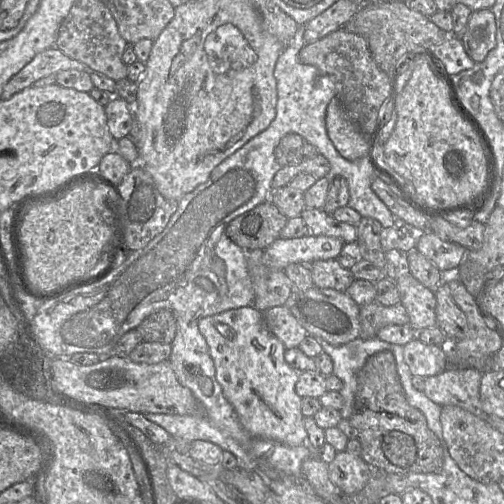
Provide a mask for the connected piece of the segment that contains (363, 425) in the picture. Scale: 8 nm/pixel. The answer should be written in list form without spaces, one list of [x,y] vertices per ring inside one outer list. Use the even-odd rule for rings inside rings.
[[[391,351],[370,356],[358,372],[357,390],[348,420],[358,433],[361,457],[373,470],[397,475],[440,473],[443,470],[443,444],[428,428],[423,413],[408,403]]]

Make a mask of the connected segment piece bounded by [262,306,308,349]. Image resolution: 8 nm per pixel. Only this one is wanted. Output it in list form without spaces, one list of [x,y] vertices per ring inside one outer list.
[[[286,306],[273,307],[262,313],[267,328],[286,349],[299,348],[301,342],[308,336],[305,328]]]

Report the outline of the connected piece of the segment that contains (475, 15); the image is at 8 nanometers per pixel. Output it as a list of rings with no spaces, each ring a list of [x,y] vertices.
[[[491,9],[473,11],[466,30],[460,38],[468,56],[475,62],[482,62],[496,47],[496,20]]]

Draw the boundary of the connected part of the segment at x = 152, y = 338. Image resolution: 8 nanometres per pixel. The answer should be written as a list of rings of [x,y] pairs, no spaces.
[[[159,310],[147,317],[136,329],[144,342],[171,344],[177,330],[175,314],[171,310]]]

